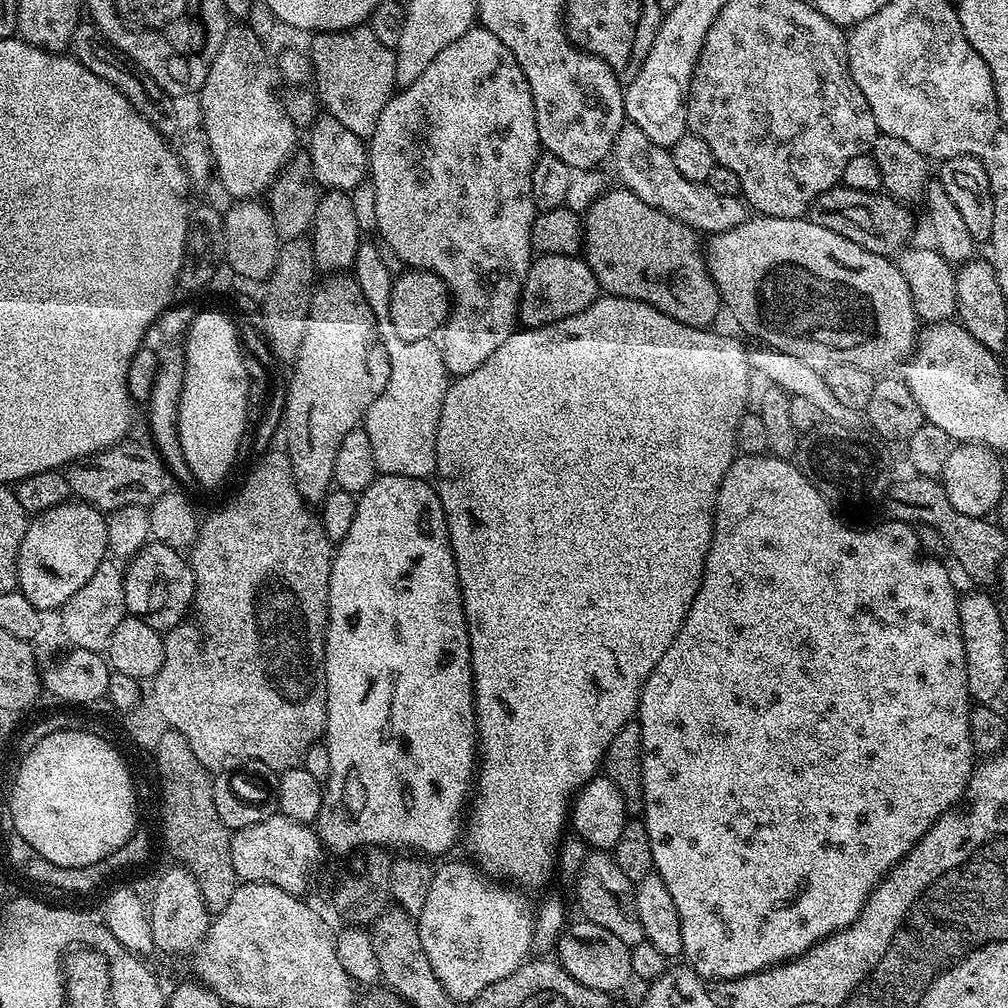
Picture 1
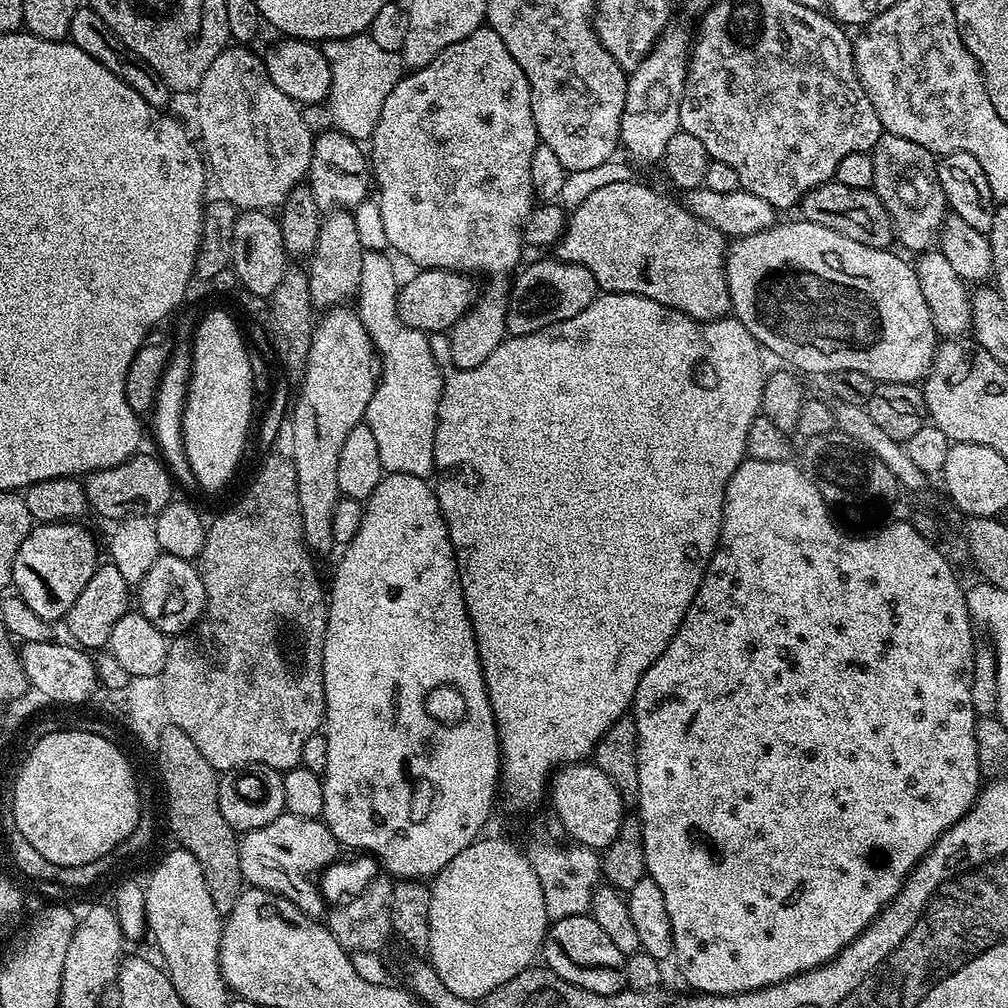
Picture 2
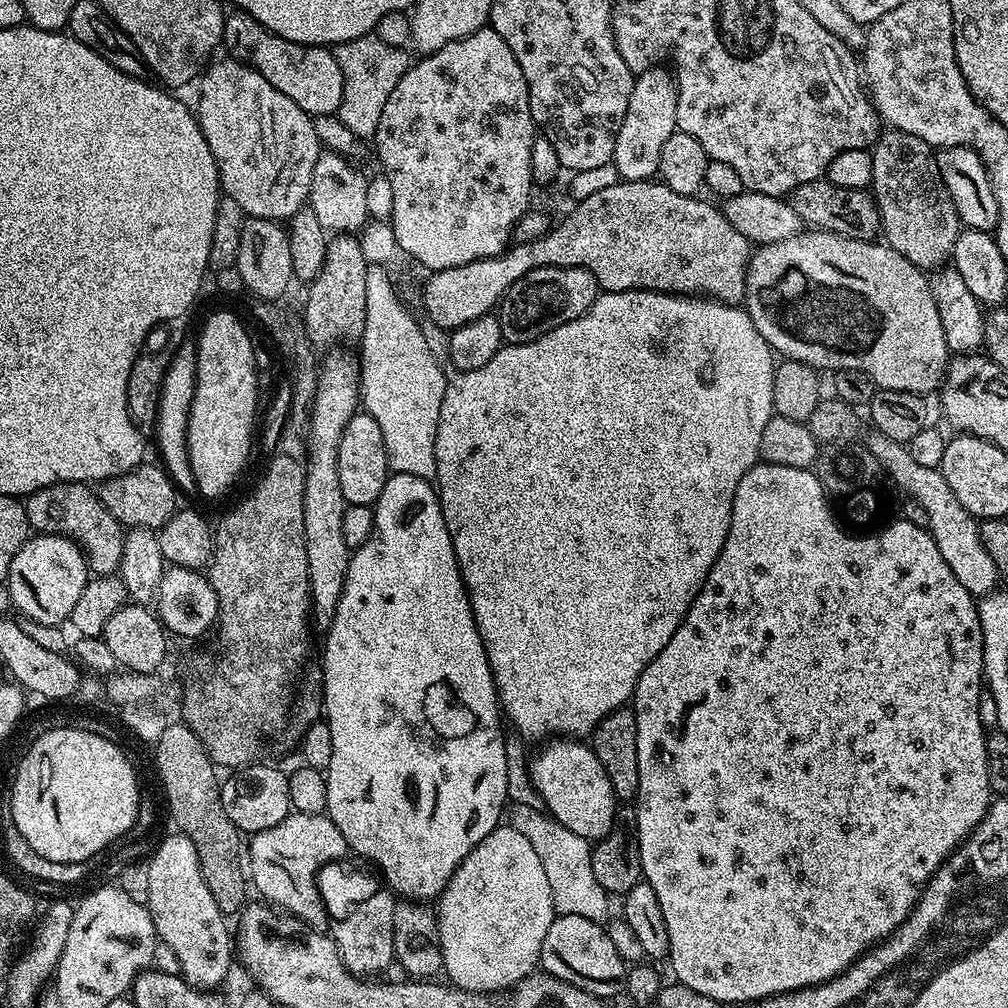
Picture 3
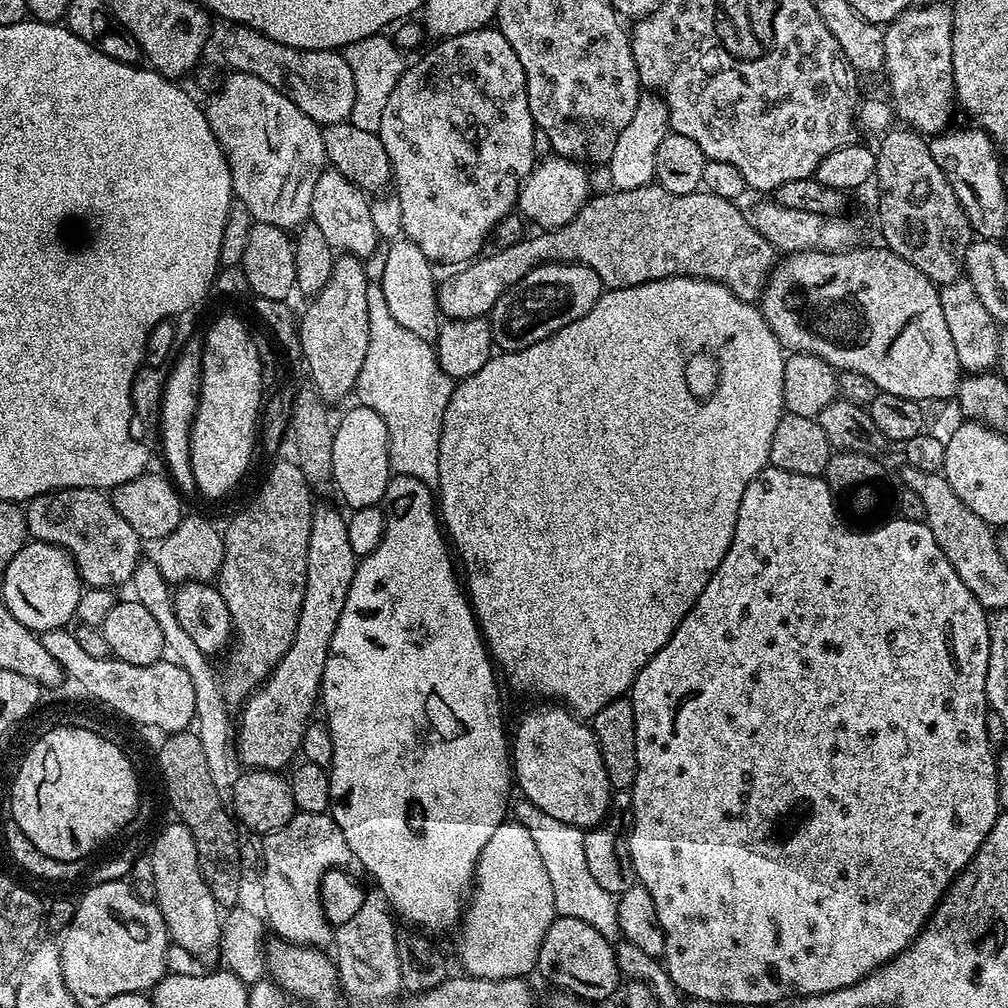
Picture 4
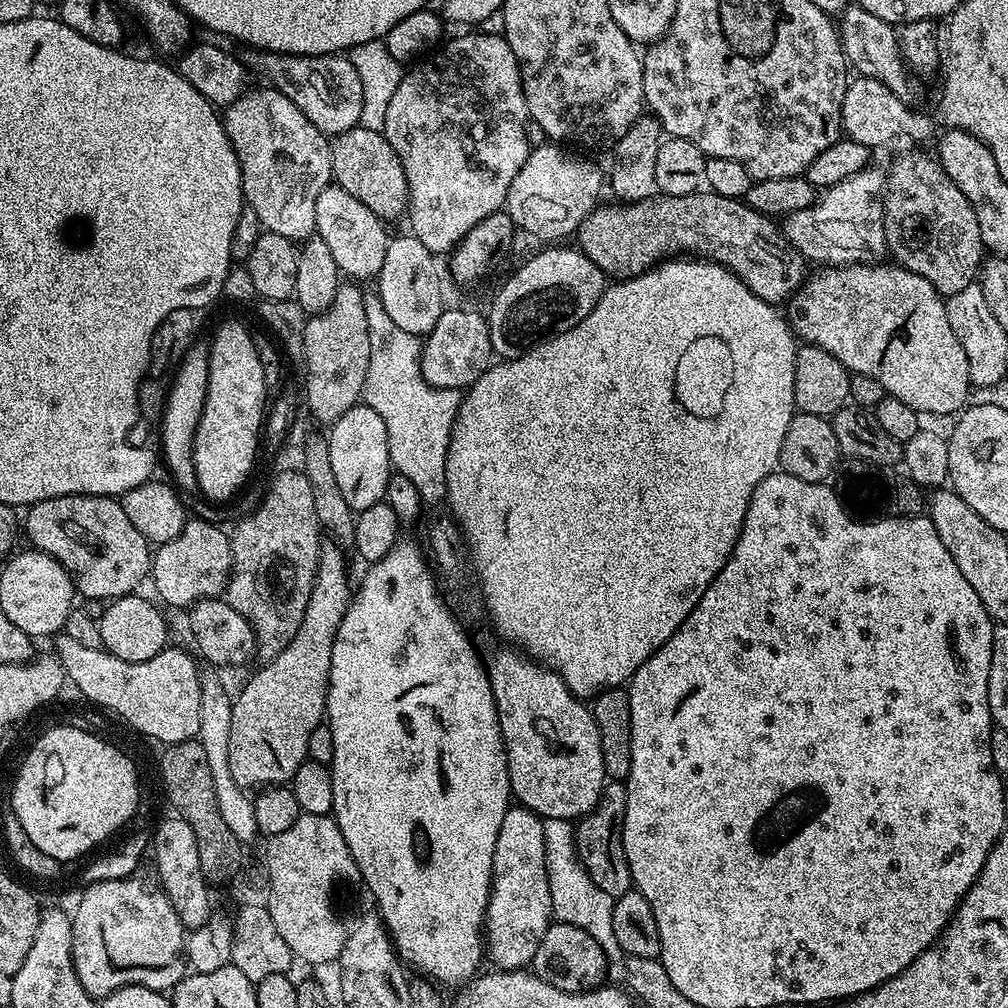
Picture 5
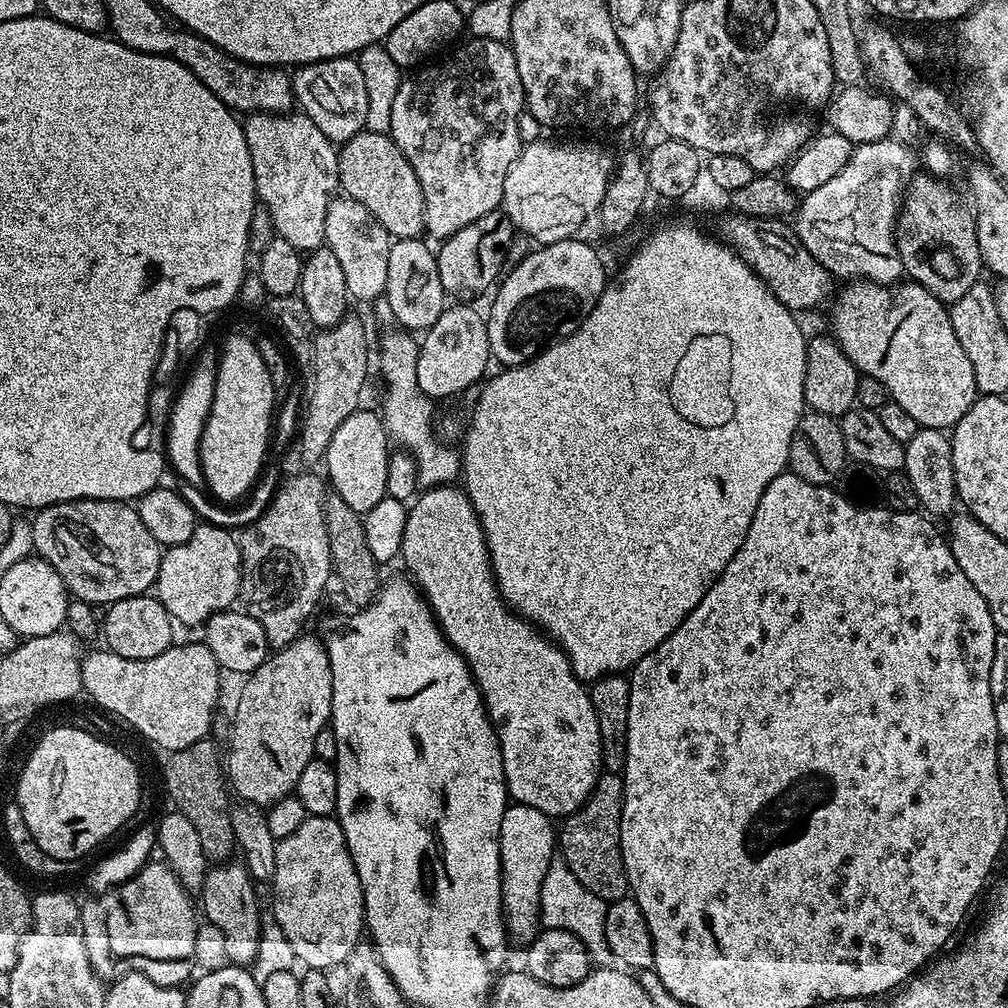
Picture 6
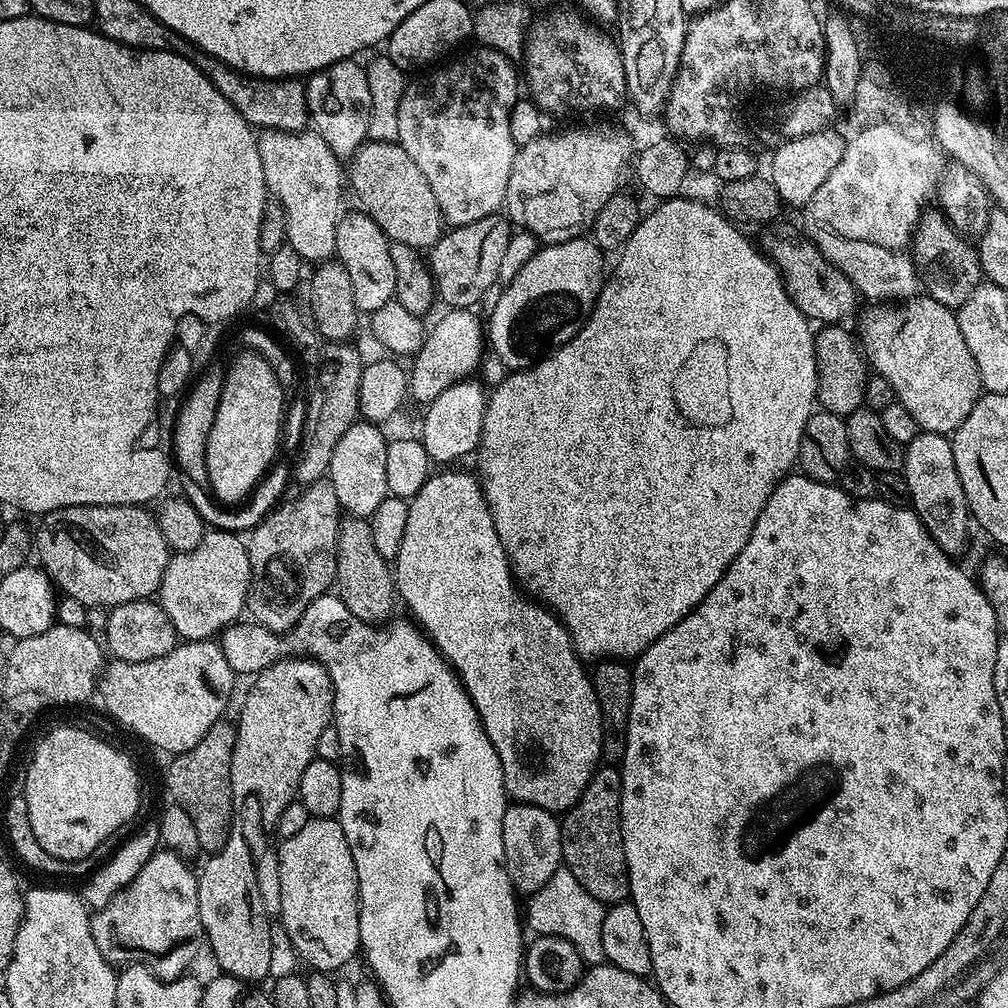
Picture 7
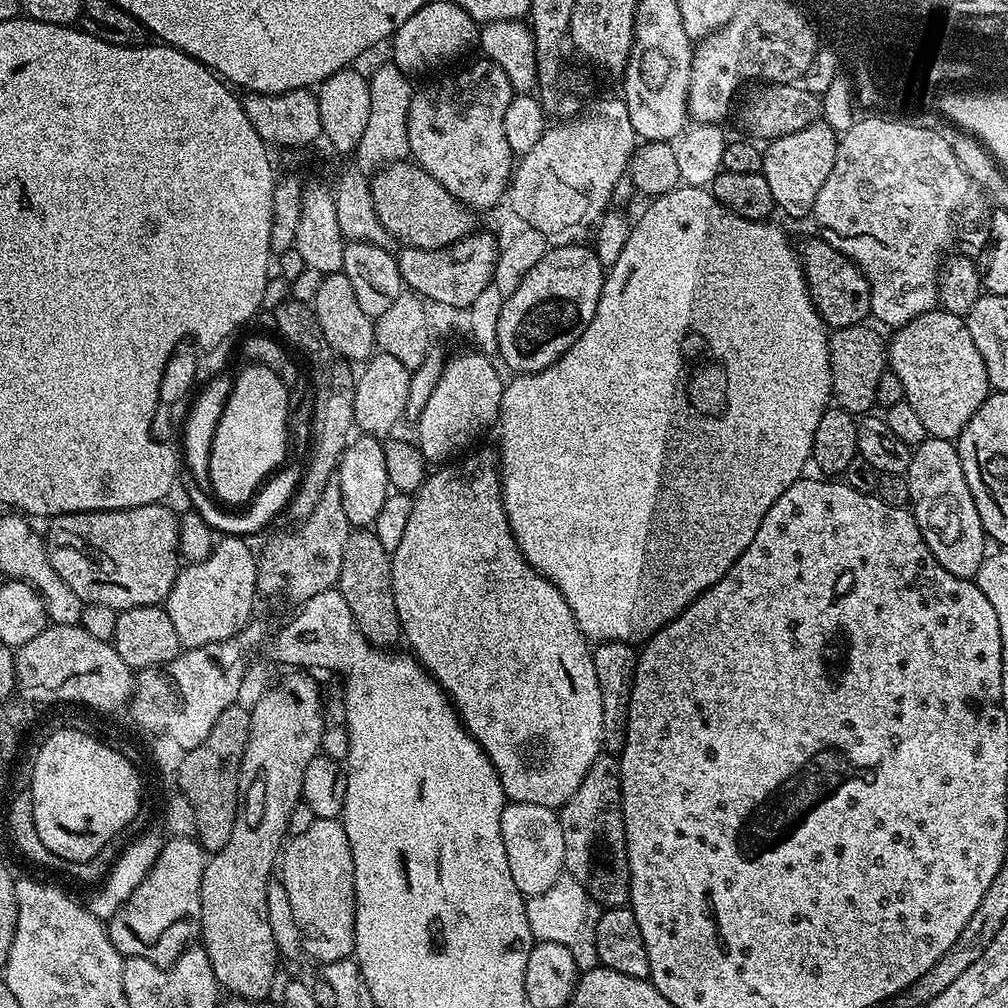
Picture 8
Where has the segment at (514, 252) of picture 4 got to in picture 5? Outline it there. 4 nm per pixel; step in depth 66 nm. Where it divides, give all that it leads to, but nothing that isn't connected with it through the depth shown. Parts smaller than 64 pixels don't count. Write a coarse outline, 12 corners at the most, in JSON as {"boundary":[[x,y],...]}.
{"boundary":[[743,199],[595,207],[574,233],[617,281],[691,254],[783,305],[804,255]]}

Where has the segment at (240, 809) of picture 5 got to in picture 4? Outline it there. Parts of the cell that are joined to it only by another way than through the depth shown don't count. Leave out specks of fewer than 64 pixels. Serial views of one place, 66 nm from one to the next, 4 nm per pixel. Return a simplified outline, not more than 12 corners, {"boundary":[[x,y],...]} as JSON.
{"boundary":[[142,560],[133,597],[162,633],[161,659],[193,683],[194,726],[210,778],[231,801],[232,725],[211,659],[178,624],[172,590]]}

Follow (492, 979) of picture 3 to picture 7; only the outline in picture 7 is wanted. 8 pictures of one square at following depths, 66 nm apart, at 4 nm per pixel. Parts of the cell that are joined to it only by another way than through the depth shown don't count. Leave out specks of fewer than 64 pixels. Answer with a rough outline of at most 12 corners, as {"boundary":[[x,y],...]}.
{"boundary":[[509,803],[502,818],[508,873],[537,892],[562,867],[560,820]]}

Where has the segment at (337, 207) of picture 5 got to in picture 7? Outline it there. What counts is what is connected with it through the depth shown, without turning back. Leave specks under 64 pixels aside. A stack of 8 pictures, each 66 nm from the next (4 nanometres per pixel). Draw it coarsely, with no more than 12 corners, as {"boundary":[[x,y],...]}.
{"boundary":[[363,211],[336,223],[357,313],[396,295],[387,234]]}

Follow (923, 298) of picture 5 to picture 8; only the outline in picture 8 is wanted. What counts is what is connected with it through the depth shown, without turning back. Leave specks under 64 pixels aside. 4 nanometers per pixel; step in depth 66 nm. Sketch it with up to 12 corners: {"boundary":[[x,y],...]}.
{"boundary":[[967,319],[895,329],[887,367],[929,437],[955,441],[990,395]]}

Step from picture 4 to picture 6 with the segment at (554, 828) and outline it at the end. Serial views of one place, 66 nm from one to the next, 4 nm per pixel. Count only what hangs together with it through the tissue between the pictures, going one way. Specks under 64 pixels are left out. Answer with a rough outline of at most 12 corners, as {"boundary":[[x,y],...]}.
{"boundary":[[562,858],[542,882],[540,923],[574,934],[598,968],[606,942],[608,904]]}

